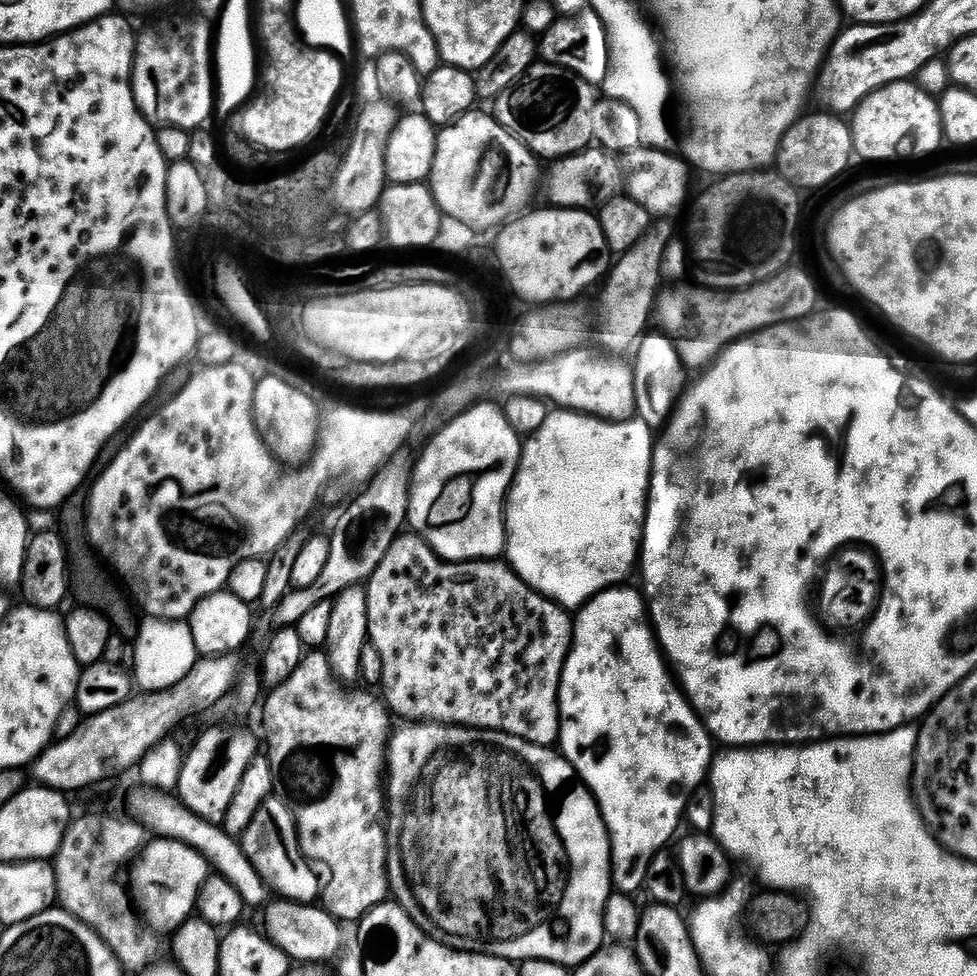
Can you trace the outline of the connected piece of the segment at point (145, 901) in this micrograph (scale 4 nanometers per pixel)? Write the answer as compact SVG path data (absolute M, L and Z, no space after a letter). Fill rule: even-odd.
M156 838L145 843L133 870L130 890L147 923L157 930L175 930L196 912L196 899L208 881L210 863L201 852L182 842Z

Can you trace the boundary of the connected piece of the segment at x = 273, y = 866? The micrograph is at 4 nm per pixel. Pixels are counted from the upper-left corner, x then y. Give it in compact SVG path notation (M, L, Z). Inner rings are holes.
M269 798L261 805L243 832L242 847L254 870L258 870L258 874L275 895L277 892L277 897L293 900L296 904L310 904L321 895L321 877L320 880L316 877L317 869L300 848L296 819L287 800Z

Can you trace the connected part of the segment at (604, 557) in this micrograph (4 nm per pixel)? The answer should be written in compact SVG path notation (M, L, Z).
M557 409L551 411L543 426L525 441L521 449L520 466L516 471L516 477L512 480L504 505L504 530L507 563L512 571L517 572L534 591L547 596L549 600L559 604L565 610L579 610L599 592L623 585L627 581L624 579L631 574L632 567L634 569L637 567L638 557L642 551L644 518L648 514L648 490L652 486L652 470L656 456L652 436L654 436L654 430L639 416L634 416L629 421L609 421L586 413Z

